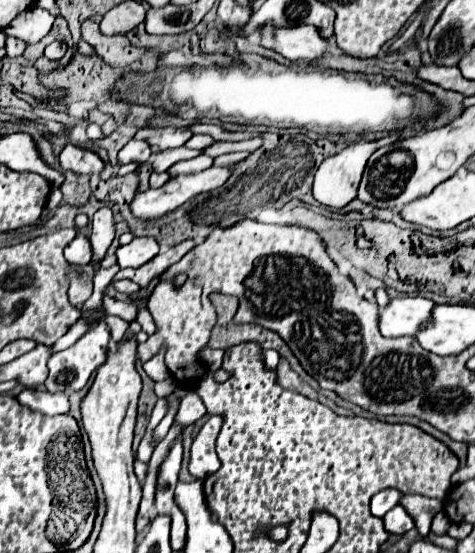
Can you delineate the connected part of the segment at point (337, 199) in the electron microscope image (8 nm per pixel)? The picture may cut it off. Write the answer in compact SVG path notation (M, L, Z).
M393 132L375 141L375 143L355 143L355 145L349 145L349 147L345 147L341 153L337 153L337 155L325 159L323 165L321 165L321 167L317 169L317 173L315 173L313 197L315 197L321 205L325 205L325 207L343 209L347 203L351 203L351 201L357 197L357 187L359 187L359 181L361 181L365 163L367 163L367 159L371 157L371 153L373 153L377 147L392 144L399 139L401 139L400 134Z

